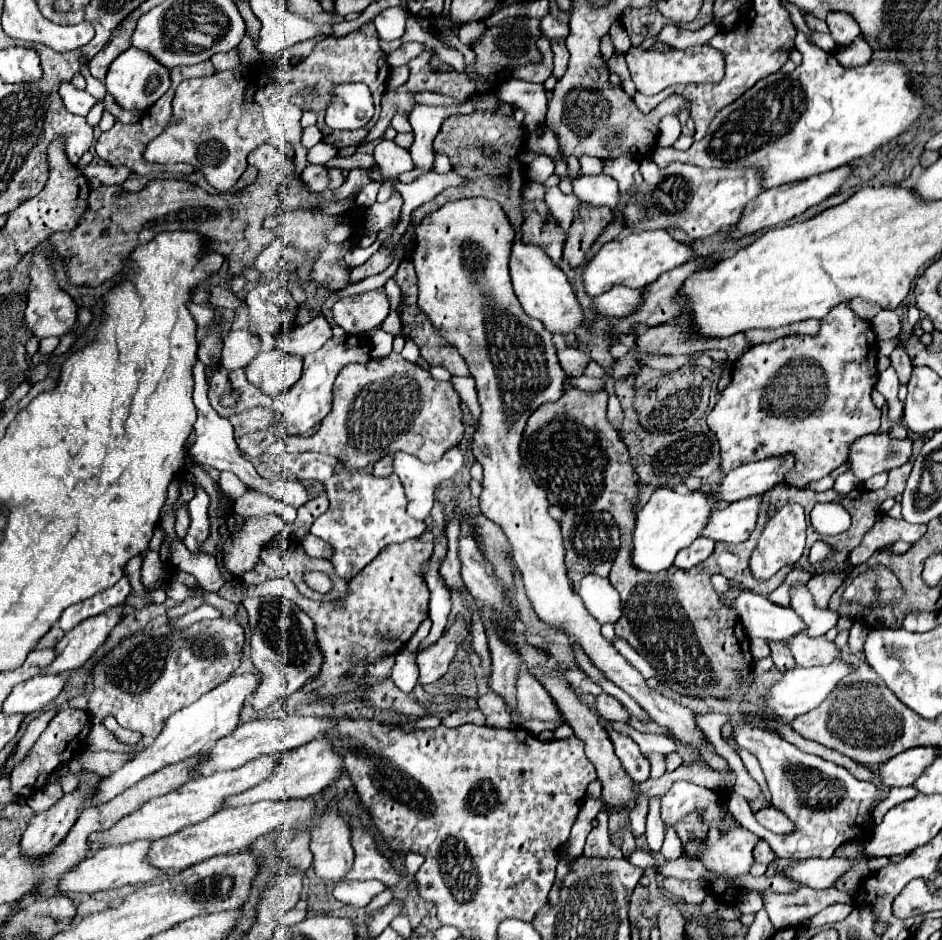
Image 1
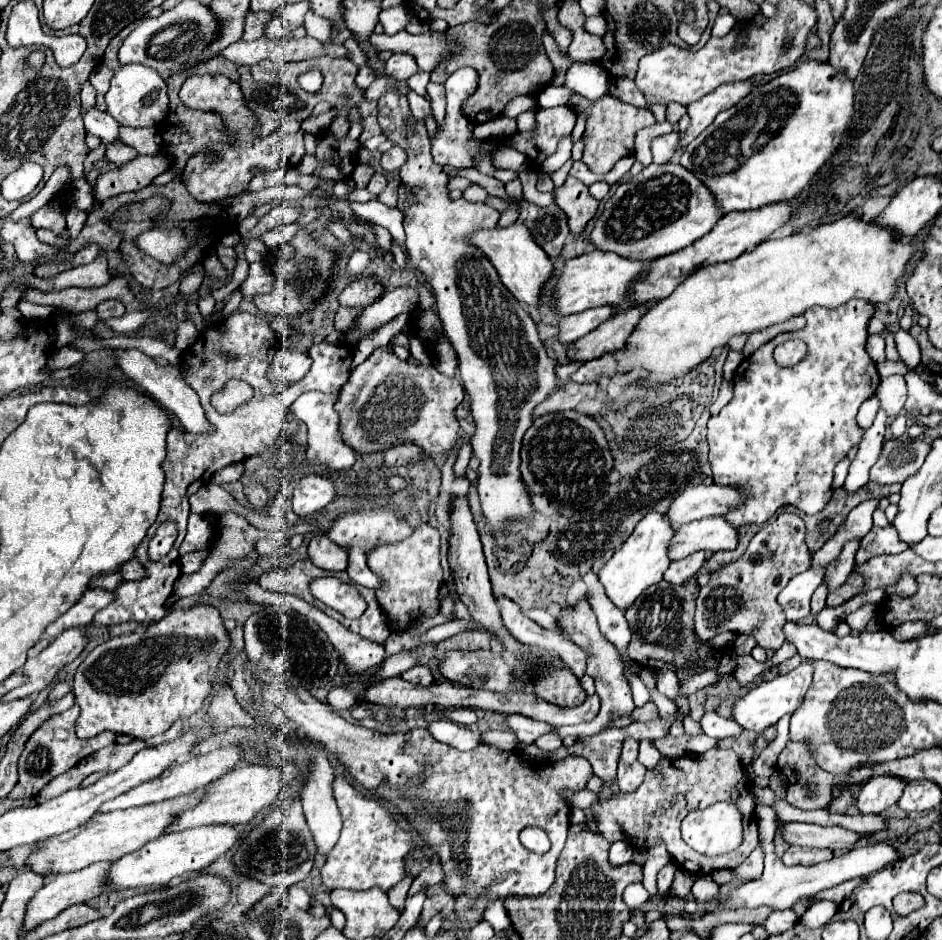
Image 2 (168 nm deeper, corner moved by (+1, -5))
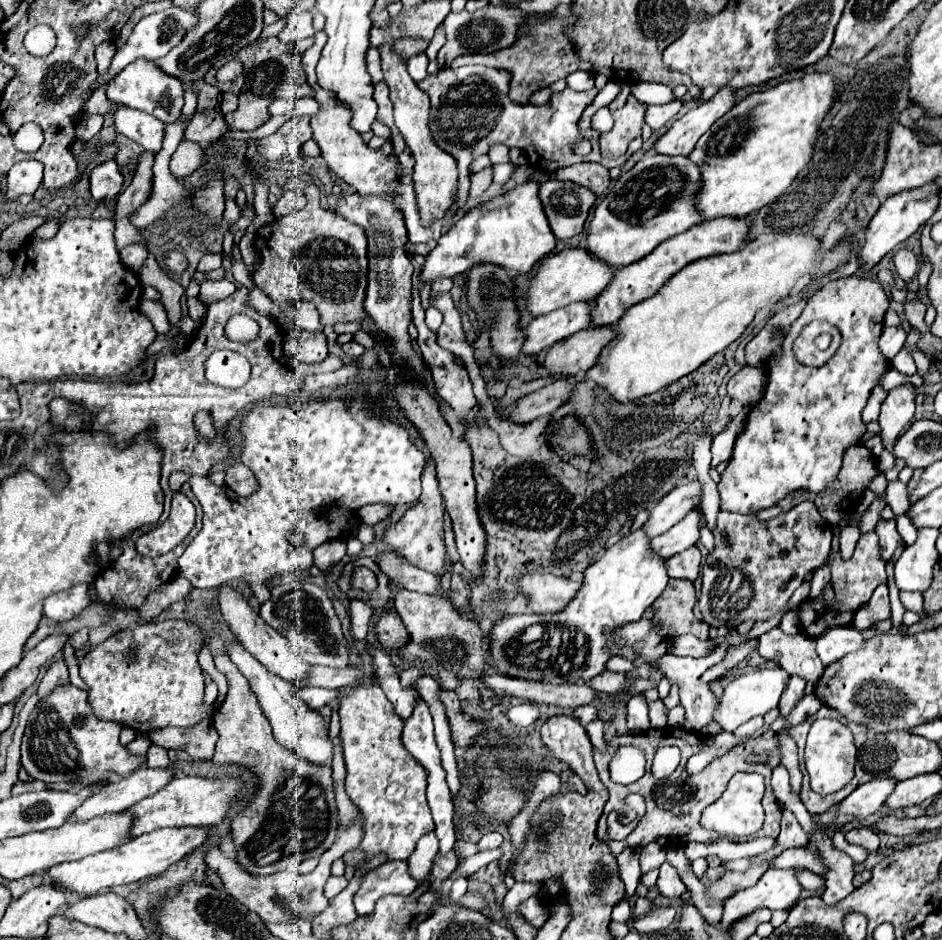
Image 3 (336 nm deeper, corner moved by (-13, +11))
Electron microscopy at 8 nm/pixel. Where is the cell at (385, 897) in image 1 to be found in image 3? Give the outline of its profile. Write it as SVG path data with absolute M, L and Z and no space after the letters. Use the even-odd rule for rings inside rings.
M427 832L427 836L423 836L423 838L417 842L415 850L411 852L411 856L409 856L409 860L413 862L413 864L409 862L409 866L411 866L411 876L413 876L419 884L427 880L429 870L431 870L431 862L433 862L433 856L437 854L437 850L439 850L439 840L437 840L435 832Z

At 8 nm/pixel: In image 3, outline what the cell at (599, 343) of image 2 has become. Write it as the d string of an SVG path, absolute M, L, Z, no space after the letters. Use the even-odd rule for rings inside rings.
M589 326L557 344L547 348L545 358L537 360L547 368L551 376L575 378L579 372L587 372L595 364L601 348L613 338L611 326Z

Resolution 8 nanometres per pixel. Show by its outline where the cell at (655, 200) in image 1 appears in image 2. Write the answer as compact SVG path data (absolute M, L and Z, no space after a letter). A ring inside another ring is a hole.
M679 162L649 164L641 174L621 182L611 198L605 200L603 214L599 214L591 232L591 242L625 258L649 260L677 252L713 230L721 220L717 200L713 194Z

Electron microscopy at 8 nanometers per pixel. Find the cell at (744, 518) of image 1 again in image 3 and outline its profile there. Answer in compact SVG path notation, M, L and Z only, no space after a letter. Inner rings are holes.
M693 510L673 528L669 528L665 534L651 538L651 548L653 548L655 556L667 560L667 558L695 546L699 540L699 520L701 520L701 514L697 510Z

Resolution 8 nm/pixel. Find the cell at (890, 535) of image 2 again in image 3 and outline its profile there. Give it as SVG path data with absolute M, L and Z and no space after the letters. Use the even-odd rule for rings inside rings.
M879 520L875 532L879 536L881 558L887 562L887 560L891 560L893 552L897 550L897 542L899 542L899 532L895 528L895 520Z

